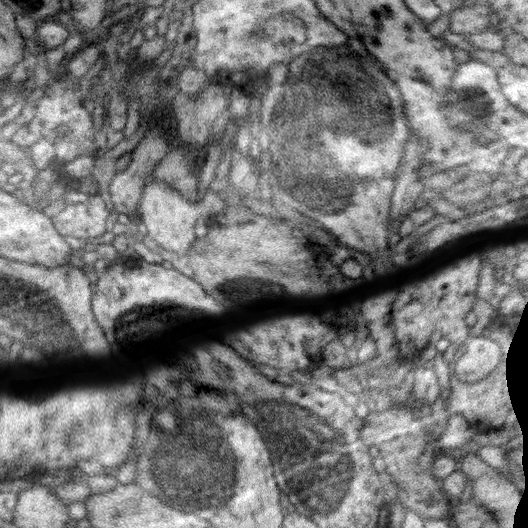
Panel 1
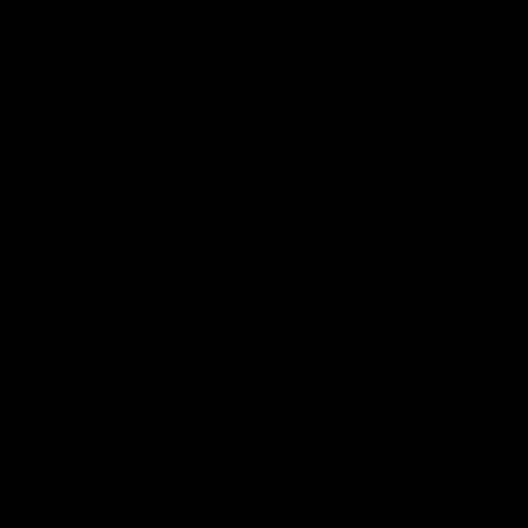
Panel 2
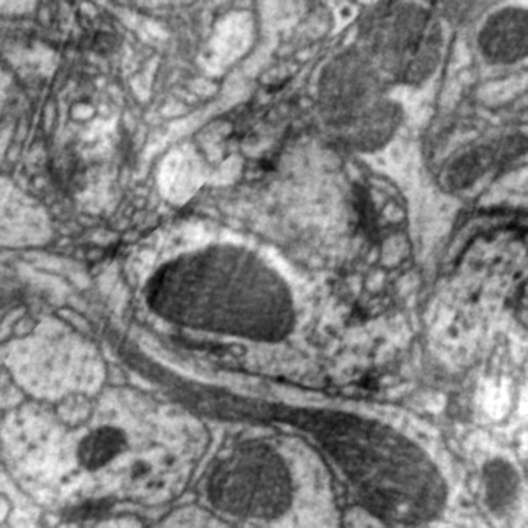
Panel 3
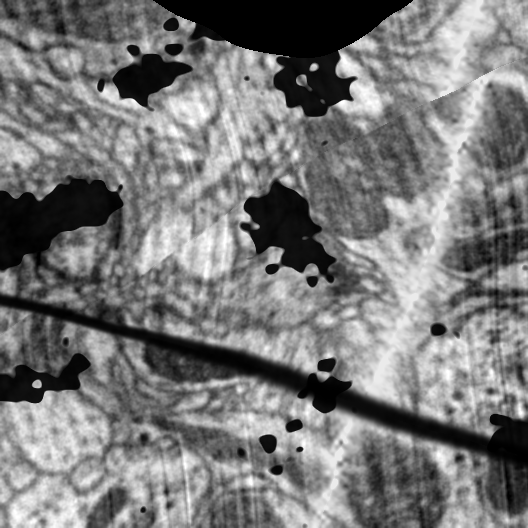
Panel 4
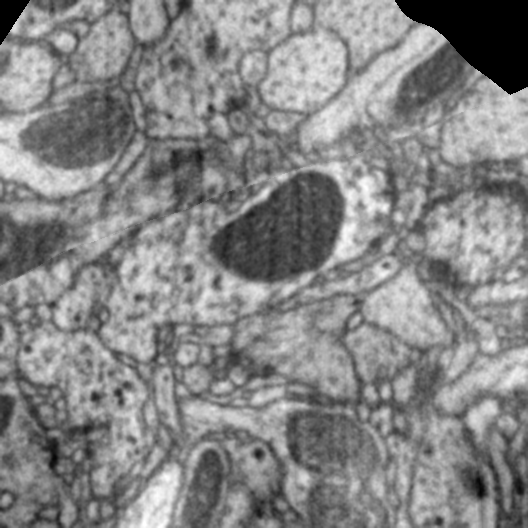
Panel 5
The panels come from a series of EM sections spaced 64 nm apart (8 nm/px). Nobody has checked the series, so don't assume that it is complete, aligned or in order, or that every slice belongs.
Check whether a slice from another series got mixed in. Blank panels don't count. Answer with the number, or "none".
none

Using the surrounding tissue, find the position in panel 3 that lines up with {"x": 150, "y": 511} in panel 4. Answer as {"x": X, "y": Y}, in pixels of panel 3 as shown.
{"x": 146, "y": 462}

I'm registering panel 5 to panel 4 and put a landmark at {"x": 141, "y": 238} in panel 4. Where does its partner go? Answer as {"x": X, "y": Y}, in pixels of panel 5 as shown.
{"x": 422, "y": 288}

